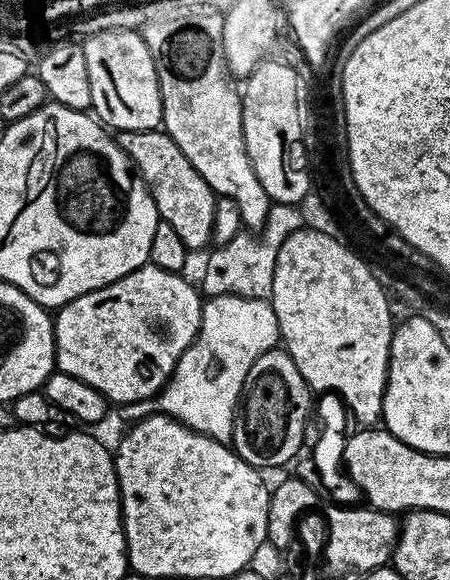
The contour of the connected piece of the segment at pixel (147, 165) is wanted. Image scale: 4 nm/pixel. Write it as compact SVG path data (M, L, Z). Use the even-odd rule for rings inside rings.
M142 129L136 133L126 131L118 134L119 146L126 151L129 159L137 166L153 203L159 212L159 220L169 223L177 235L187 244L188 250L203 249L212 244L211 232L214 225L214 211L217 194L201 179L201 175L185 159L181 147L173 143L166 131Z

